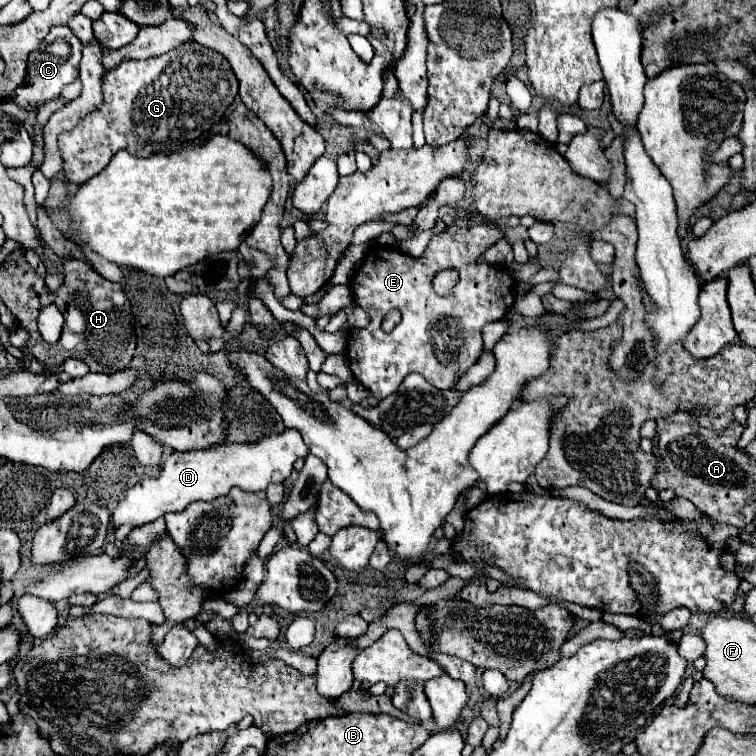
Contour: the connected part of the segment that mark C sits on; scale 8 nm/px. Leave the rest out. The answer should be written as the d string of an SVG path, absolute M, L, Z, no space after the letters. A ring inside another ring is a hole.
M56 26L50 29L44 39L48 43L48 49L32 51L28 57L28 69L26 69L26 83L14 89L10 95L10 101L16 103L24 111L38 111L38 103L50 101L60 95L60 91L78 79L78 65L82 58L82 43L74 35L68 26Z

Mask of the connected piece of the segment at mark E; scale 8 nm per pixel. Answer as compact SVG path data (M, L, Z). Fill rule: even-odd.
M452 223L446 231L430 239L418 259L380 245L366 253L360 271L352 279L352 291L356 303L370 315L370 325L352 331L346 357L354 377L362 381L376 399L392 395L412 371L424 375L426 381L438 389L452 389L458 377L478 361L482 351L482 327L500 321L514 303L516 283L508 269L476 261L476 257L500 237L502 231L496 227L464 227ZM446 267L454 267L460 273L460 281L450 297L438 297L432 291L432 277ZM392 309L402 313L402 321L394 331L384 333L380 321Z

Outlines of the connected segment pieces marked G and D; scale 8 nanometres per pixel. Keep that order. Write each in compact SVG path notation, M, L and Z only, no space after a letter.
M188 41L160 57L120 61L120 65L104 75L102 91L102 107L82 117L72 131L58 137L68 183L80 185L88 181L120 149L136 157L184 149L222 119L238 95L238 79L220 53Z
M286 429L280 437L268 437L258 443L236 443L236 445L214 445L204 451L174 451L168 461L162 465L158 477L144 477L132 489L126 491L126 497L118 503L112 513L112 525L132 525L140 527L156 521L172 511L182 511L194 501L210 501L224 493L230 487L240 487L244 491L266 489L270 483L282 483L290 477L292 465L298 457L306 457L308 447L302 441L302 435L296 429Z

